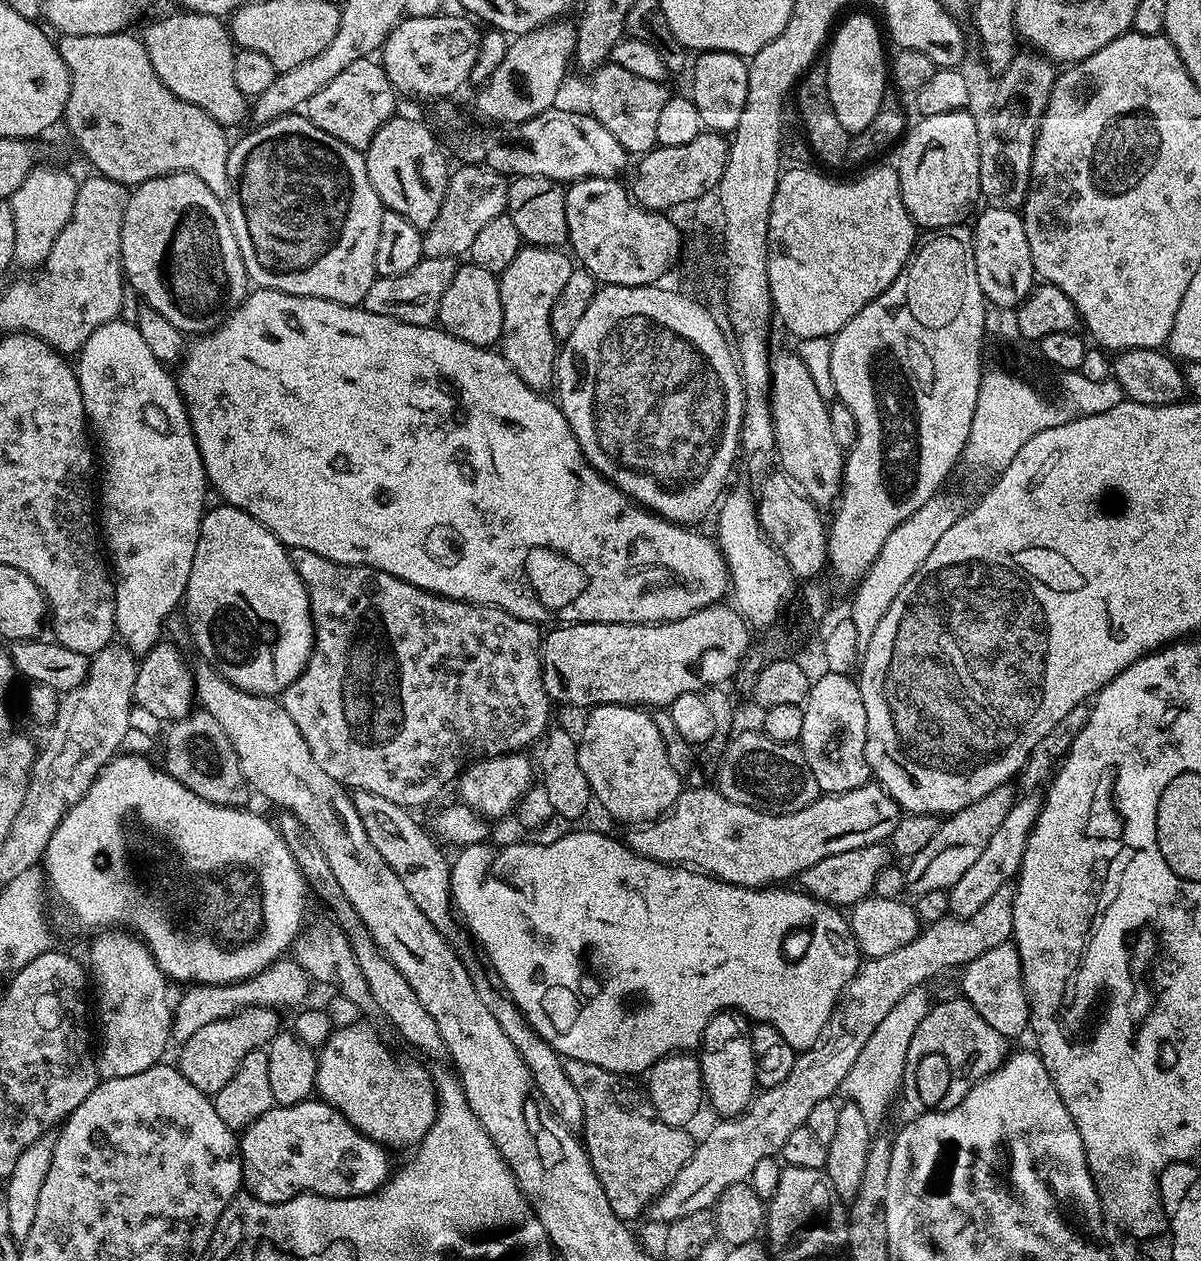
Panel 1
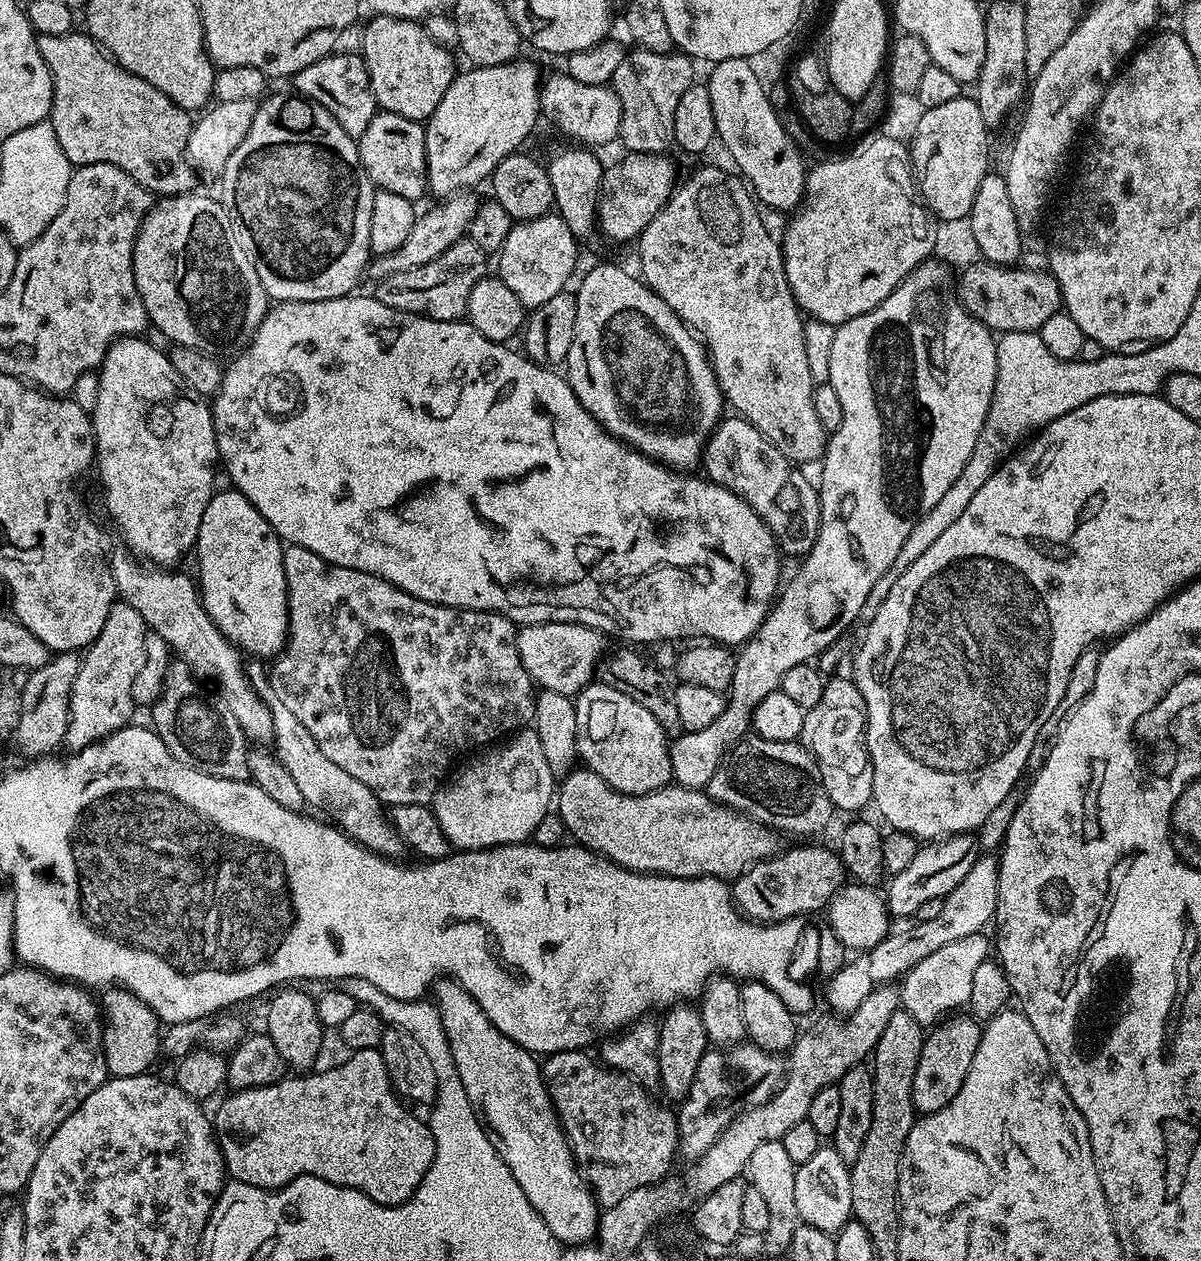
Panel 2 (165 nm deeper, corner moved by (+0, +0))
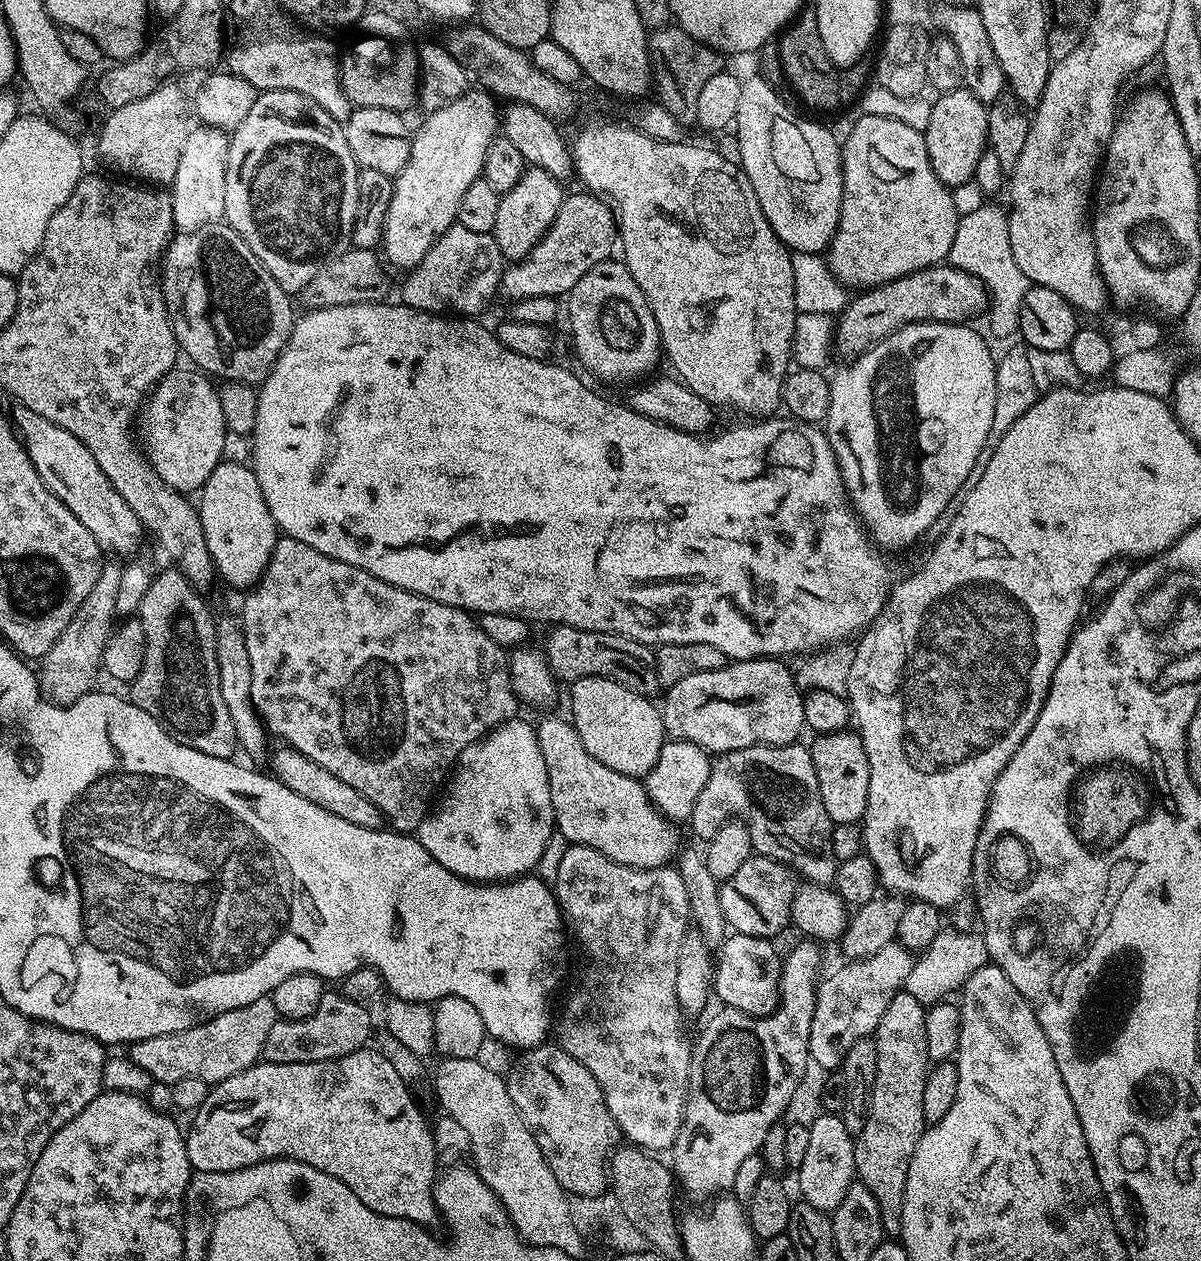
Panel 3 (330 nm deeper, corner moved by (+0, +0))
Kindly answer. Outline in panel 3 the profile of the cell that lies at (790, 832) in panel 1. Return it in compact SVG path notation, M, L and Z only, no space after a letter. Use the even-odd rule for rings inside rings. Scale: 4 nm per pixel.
M556 714L541 715L544 717L535 729L546 762L558 831L569 844L590 846L622 866L660 870L671 865L682 848L677 825L660 815L637 777L618 774L618 770L602 766L602 762L586 750L575 723L552 715Z

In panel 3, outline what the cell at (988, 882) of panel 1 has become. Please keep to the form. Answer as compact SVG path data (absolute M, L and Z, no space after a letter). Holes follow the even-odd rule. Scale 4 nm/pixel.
M893 942L882 946L878 954L845 963L845 968L838 969L833 976L825 975L819 981L808 1043L808 1055L815 1067L817 1064L820 1068L828 1068L824 1070L839 1069L850 1046L875 1033L882 1013L890 1006L890 998L905 987L913 963L913 953L903 944Z

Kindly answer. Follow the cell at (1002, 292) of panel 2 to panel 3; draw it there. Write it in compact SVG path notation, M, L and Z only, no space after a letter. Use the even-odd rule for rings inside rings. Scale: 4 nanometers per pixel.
M941 262L853 295L835 321L834 348L848 356L844 358L852 358L907 324L919 320L939 320L941 324L972 322L975 316L983 317L989 305L989 288L983 281L966 270Z

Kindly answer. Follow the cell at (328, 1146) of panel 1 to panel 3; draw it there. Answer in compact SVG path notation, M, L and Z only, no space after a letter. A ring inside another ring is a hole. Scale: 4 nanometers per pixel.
M361 1050L354 1054L346 1054L337 1060L323 1060L322 1062L290 1062L289 1064L265 1064L257 1062L251 1064L242 1074L234 1074L234 1078L226 1078L220 1084L215 1085L209 1091L206 1102L202 1102L200 1109L191 1117L192 1129L187 1129L186 1139L188 1141L188 1157L196 1172L233 1172L249 1168L255 1164L261 1164L267 1160L297 1160L306 1162L306 1166L314 1166L350 1186L358 1198L370 1210L374 1210L379 1216L393 1216L403 1220L413 1220L415 1224L429 1230L435 1229L435 1224L441 1223L440 1211L436 1209L435 1186L438 1179L438 1167L436 1168L435 1138L433 1136L433 1125L430 1120L420 1113L416 1100L412 1097L412 1088L398 1076L394 1066L390 1064L377 1050Z

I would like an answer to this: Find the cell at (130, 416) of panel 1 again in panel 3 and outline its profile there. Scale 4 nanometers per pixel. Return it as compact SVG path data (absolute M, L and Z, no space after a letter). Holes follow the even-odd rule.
M182 368L167 372L143 405L143 447L148 463L161 480L169 488L188 494L191 488L203 488L206 478L210 478L210 474L214 474L214 470L222 463L226 429L217 385L199 370Z

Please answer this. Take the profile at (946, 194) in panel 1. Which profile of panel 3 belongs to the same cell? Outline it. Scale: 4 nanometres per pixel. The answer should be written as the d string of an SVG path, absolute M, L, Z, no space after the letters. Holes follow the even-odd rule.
M964 86L937 95L930 110L930 126L924 131L924 141L930 154L930 166L934 166L934 174L938 174L942 183L952 190L967 180L969 183L975 177L978 158L982 158L988 148L987 107Z

